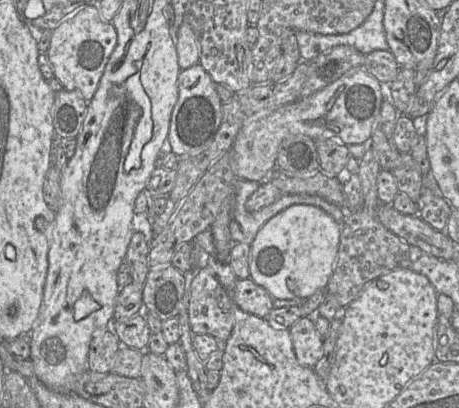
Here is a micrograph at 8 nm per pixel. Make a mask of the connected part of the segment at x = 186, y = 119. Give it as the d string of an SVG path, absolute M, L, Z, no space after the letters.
M200 64L181 70L177 79L178 100L172 111L167 140L178 157L196 155L213 141L222 120L222 102L210 75Z

